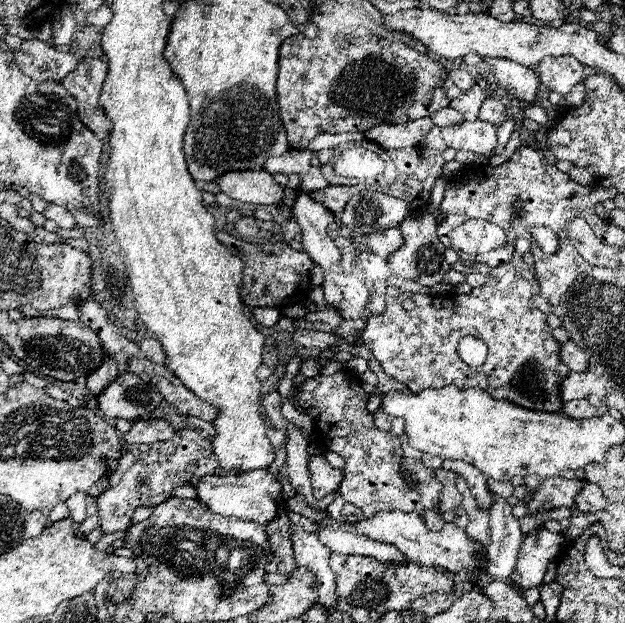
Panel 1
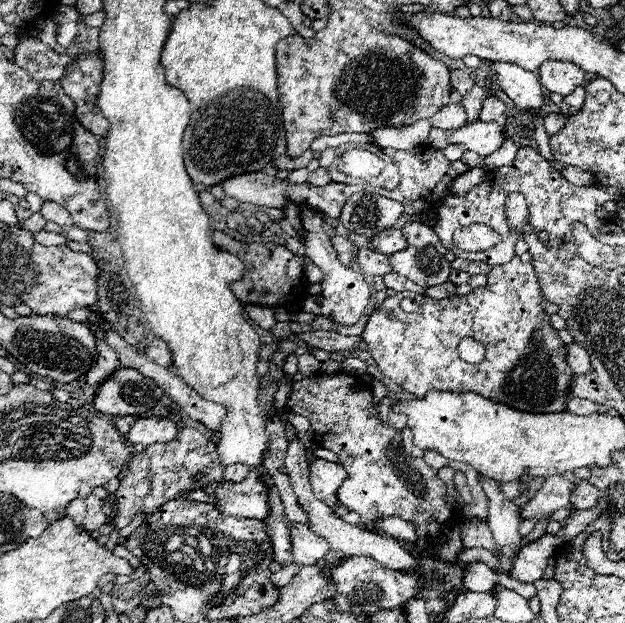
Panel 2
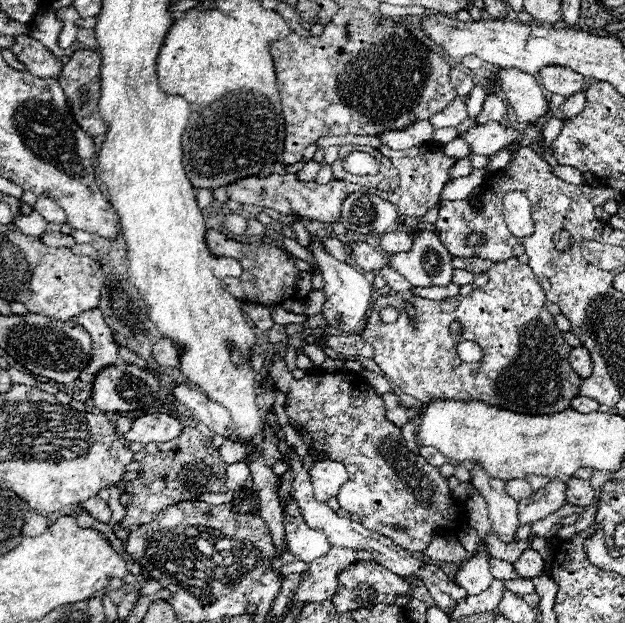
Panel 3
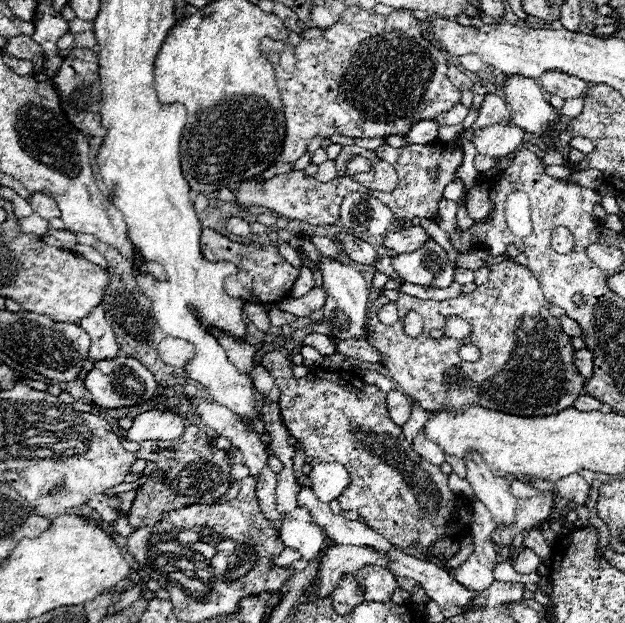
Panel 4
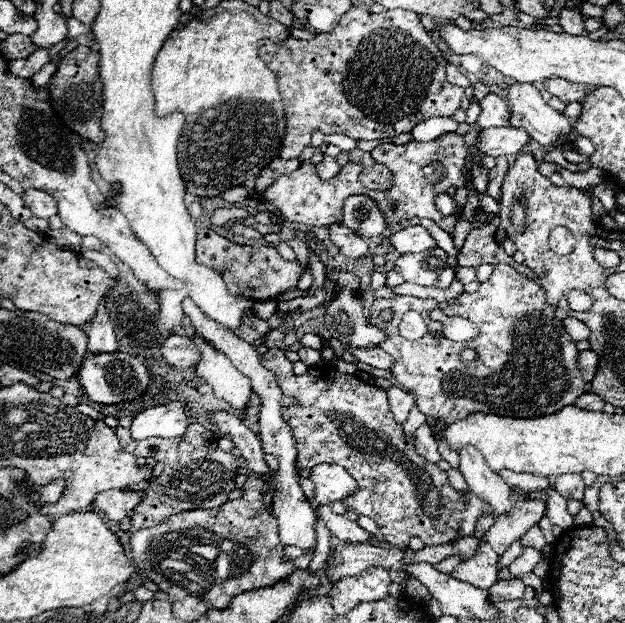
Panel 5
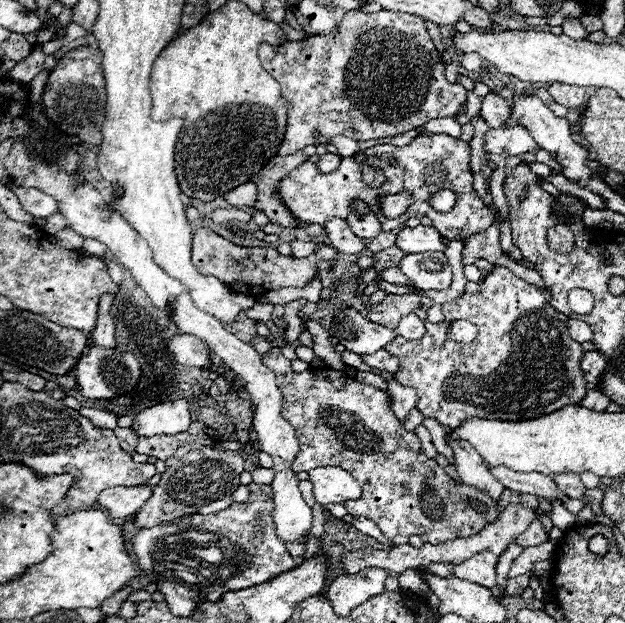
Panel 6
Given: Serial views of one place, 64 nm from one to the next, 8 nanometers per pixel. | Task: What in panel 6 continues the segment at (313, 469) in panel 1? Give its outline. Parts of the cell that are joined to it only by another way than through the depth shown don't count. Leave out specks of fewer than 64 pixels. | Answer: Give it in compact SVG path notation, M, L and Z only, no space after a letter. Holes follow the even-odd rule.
M320 466L308 472L310 482L314 484L314 500L322 506L358 500L362 496L362 488L358 482L338 466Z

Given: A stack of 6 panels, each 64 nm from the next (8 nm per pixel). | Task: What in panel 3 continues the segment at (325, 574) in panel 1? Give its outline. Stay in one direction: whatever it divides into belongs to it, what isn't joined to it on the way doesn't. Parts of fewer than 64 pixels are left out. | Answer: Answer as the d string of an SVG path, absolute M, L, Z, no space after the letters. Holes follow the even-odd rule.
M284 516L286 546L302 562L312 562L330 550L322 530L312 530L304 522L304 516Z

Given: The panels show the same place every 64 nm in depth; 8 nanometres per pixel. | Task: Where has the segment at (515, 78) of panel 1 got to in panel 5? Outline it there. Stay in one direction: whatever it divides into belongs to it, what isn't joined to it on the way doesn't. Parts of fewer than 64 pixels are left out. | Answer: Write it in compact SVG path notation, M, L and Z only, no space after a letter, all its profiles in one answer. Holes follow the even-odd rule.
M514 84L508 90L510 126L524 128L538 144L552 146L560 138L568 142L572 126L566 116L552 110L532 84Z

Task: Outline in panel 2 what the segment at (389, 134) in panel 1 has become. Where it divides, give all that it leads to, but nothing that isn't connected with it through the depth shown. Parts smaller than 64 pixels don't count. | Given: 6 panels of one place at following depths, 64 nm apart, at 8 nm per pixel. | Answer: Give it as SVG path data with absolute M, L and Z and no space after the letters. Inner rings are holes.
M416 120L402 128L378 128L372 132L372 138L380 148L408 150L426 142L432 126L428 120Z

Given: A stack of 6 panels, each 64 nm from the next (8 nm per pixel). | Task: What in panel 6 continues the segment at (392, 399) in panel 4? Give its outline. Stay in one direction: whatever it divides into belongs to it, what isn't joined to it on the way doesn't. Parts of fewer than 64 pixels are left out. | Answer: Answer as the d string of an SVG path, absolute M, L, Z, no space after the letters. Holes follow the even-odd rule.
M394 378L388 380L388 394L394 398L392 412L398 420L404 420L412 408L416 408L416 390L410 386L400 386Z

